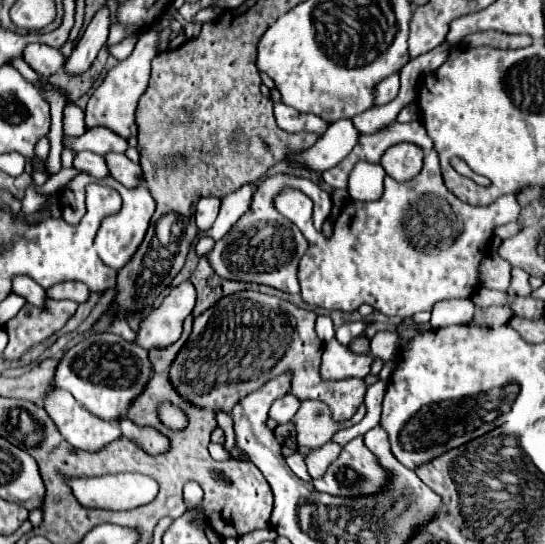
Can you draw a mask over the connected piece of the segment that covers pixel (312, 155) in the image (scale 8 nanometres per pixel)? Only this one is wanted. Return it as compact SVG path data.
M337 120L329 124L327 132L303 154L291 154L289 162L297 162L309 166L311 170L325 172L337 166L355 146L359 138L359 130L353 126L351 120Z

